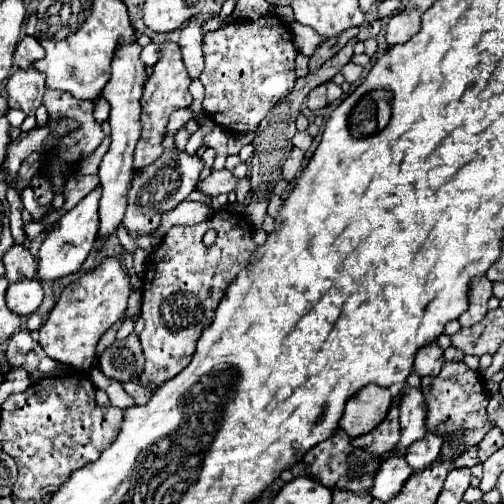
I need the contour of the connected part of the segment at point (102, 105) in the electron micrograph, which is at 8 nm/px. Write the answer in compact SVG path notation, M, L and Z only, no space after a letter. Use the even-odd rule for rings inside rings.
M100 97L100 99L96 101L96 107L94 107L94 117L96 117L96 121L100 121L100 125L102 125L104 121L108 121L108 115L110 115L110 105L108 105L108 101L106 101L104 97Z

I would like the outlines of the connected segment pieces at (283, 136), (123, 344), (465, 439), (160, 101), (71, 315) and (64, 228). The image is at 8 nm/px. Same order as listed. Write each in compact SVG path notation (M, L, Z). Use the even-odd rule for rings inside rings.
M350 39L338 55L334 55L330 61L326 61L316 73L310 73L302 79L296 81L296 87L292 89L292 93L280 101L280 105L276 105L274 109L268 111L268 115L264 117L264 121L260 123L258 131L254 133L254 155L252 155L252 163L250 163L250 181L252 181L252 201L250 205L246 207L244 215L246 219L254 225L254 227L262 227L262 221L264 221L264 215L266 215L266 209L268 209L268 201L270 201L270 193L272 189L276 187L276 183L280 181L280 167L282 167L282 161L288 157L288 153L292 151L292 137L296 133L296 117L300 113L300 105L304 103L306 95L320 83L328 83L336 73L340 73L340 69L352 59L354 55L354 45L356 45L358 39Z
M130 333L124 341L114 341L100 355L100 371L120 383L132 381L134 375L140 375L144 369L144 353L140 349L138 333Z
M448 361L440 375L422 377L422 393L428 409L428 431L436 431L438 425L446 425L446 435L440 451L440 459L454 461L464 453L464 449L476 447L484 435L492 429L492 423L486 417L486 405L490 401L486 385L480 383L480 375L474 369L468 369L462 361Z
M160 43L160 61L154 65L152 75L148 77L146 85L144 85L144 93L142 93L142 137L136 145L136 153L134 153L134 167L140 171L144 167L148 167L150 163L154 163L162 153L162 141L166 135L166 123L172 111L176 109L184 109L192 105L192 95L188 91L190 87L190 77L188 71L184 67L182 61L182 53L180 47L176 43Z
M114 257L104 259L98 269L84 273L76 283L62 291L60 301L54 305L40 329L42 351L58 363L72 365L84 373L90 371L96 357L96 343L122 317L128 305L128 295L130 277L122 269L122 263Z
M96 187L92 193L88 193L46 235L46 239L42 241L40 251L38 251L38 273L36 273L36 277L40 281L52 283L52 281L58 281L66 275L76 273L82 267L82 263L86 261L90 249L94 247L94 241L98 235L98 201L100 201L100 187Z

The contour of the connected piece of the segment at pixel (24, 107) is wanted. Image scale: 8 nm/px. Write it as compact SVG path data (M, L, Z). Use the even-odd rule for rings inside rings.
M34 67L18 69L8 79L8 103L12 109L20 109L26 115L34 115L36 109L42 105L46 89L46 77L38 73Z

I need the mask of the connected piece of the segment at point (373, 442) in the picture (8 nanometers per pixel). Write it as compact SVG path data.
M394 399L388 417L370 433L352 439L352 445L372 453L374 457L384 457L384 453L390 453L400 441L400 421L398 421L398 403Z

